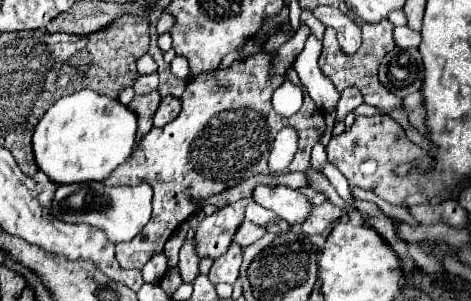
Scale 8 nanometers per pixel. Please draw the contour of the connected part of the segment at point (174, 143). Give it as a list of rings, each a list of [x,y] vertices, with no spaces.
[[[256,52],[256,54],[250,54],[246,60],[234,60],[228,68],[216,68],[216,70],[210,70],[210,72],[204,72],[204,74],[198,74],[198,76],[192,76],[184,94],[182,94],[182,110],[180,114],[166,126],[162,128],[152,128],[138,144],[136,148],[136,154],[132,154],[132,160],[124,162],[124,166],[120,166],[120,170],[114,170],[110,178],[104,180],[104,184],[108,186],[134,186],[134,184],[140,184],[140,182],[146,182],[154,188],[154,210],[152,210],[152,218],[150,222],[146,224],[146,228],[142,230],[142,236],[130,240],[130,242],[120,242],[120,266],[122,268],[142,268],[154,254],[160,254],[164,250],[164,244],[166,240],[170,238],[170,234],[194,212],[190,210],[190,202],[186,200],[188,196],[210,196],[210,194],[216,194],[216,192],[222,192],[222,190],[228,190],[252,176],[258,176],[258,174],[269,174],[268,158],[270,151],[272,150],[272,143],[274,142],[274,136],[277,135],[284,126],[294,126],[300,134],[300,142],[298,142],[298,156],[292,160],[292,166],[288,168],[288,172],[304,172],[310,182],[312,182],[312,188],[318,190],[318,192],[324,192],[332,204],[340,206],[340,208],[346,208],[348,212],[352,212],[354,208],[352,206],[346,206],[346,202],[336,194],[334,186],[326,180],[326,176],[318,174],[318,172],[312,172],[310,170],[310,150],[312,146],[322,138],[322,134],[326,132],[326,120],[324,120],[324,114],[320,114],[318,106],[314,104],[314,100],[308,96],[308,92],[304,90],[304,106],[290,118],[282,118],[278,114],[274,114],[272,110],[272,104],[270,104],[270,98],[272,98],[272,92],[284,82],[284,80],[290,80],[292,84],[300,86],[302,88],[302,82],[294,70],[294,66],[288,66],[286,72],[282,76],[278,74],[272,74],[272,62],[276,58],[276,52]]]

